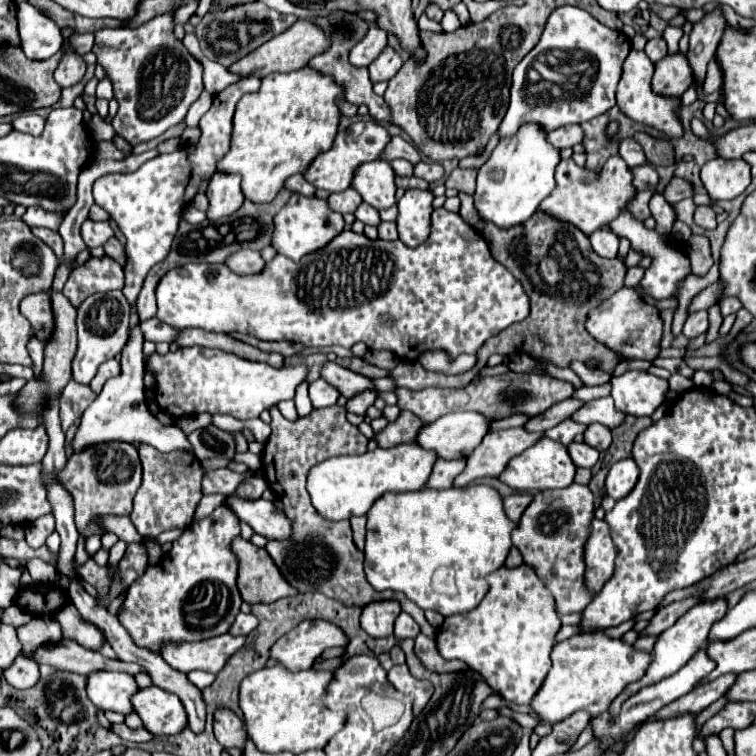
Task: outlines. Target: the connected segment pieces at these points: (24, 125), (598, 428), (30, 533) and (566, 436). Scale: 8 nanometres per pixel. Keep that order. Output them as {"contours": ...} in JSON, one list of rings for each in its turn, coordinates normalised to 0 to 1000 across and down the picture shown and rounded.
{"contours":[[[[29,151],[16,159],[16,167],[24,175],[53,180],[53,175],[58,172],[58,156],[53,156],[50,151]]],[[[780,561],[772,571],[772,585],[791,593],[791,595],[799,595],[807,590],[810,585],[810,577],[807,577],[807,566],[796,563],[796,561]]],[[[58,680],[34,696],[34,717],[40,725],[53,725],[69,704],[71,704],[71,683]]],[[[746,556],[746,558],[735,561],[733,566],[728,566],[728,569],[722,571],[722,577],[730,579],[730,582],[735,582],[735,585],[743,585],[746,590],[751,590],[762,574],[770,574],[770,571],[772,571],[772,566],[775,566],[775,563],[762,561],[759,556]]]]}

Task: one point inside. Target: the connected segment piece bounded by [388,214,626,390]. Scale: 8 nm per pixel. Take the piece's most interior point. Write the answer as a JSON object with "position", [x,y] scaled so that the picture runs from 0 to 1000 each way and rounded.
{"position":[716,336]}

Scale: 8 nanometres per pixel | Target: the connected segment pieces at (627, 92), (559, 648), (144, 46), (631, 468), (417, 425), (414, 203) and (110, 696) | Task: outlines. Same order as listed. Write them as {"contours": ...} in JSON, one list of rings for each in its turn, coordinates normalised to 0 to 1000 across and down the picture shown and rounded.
{"contours":[[[[833,66],[833,71],[825,82],[825,93],[823,93],[823,103],[817,108],[817,119],[815,119],[817,140],[820,140],[823,151],[831,153],[833,159],[854,164],[860,169],[868,169],[868,172],[878,175],[884,183],[902,183],[905,167],[902,167],[902,159],[899,159],[899,151],[897,151],[897,146],[902,143],[902,132],[894,130],[894,127],[868,124],[860,114],[862,98],[865,98],[865,85],[862,85],[862,79],[857,79],[854,69]]],[[[788,836],[788,839],[762,839],[762,841],[757,841],[757,844],[751,844],[751,847],[746,847],[746,849],[738,849],[738,852],[735,852],[735,854],[733,854],[733,860],[730,860],[730,884],[728,884],[728,889],[725,889],[725,894],[722,894],[722,899],[720,899],[720,905],[717,905],[717,907],[714,907],[714,913],[712,913],[712,915],[709,915],[709,921],[706,921],[706,923],[704,923],[704,929],[701,929],[701,937],[704,937],[704,942],[706,942],[706,944],[709,944],[709,947],[712,947],[712,950],[714,950],[714,955],[728,955],[728,958],[735,958],[735,955],[741,955],[741,952],[749,952],[749,950],[751,950],[751,947],[757,947],[757,944],[759,944],[759,942],[765,942],[765,939],[775,939],[775,942],[778,942],[778,943],[779,943],[779,944],[780,944],[780,947],[782,947],[782,951],[780,951],[780,954],[779,954],[779,956],[778,956],[778,959],[776,959],[776,960],[775,960],[775,963],[774,963],[774,964],[772,964],[772,966],[771,966],[771,968],[770,968],[770,970],[769,970],[769,971],[767,971],[767,974],[766,974],[766,975],[765,975],[765,979],[763,979],[763,980],[762,980],[762,981],[761,981],[761,983],[759,983],[759,987],[757,987],[757,989],[754,989],[754,992],[753,992],[753,995],[755,995],[755,993],[759,993],[759,992],[766,992],[766,991],[767,991],[767,989],[770,989],[770,988],[772,988],[772,987],[774,987],[774,985],[775,985],[775,984],[778,984],[778,981],[780,981],[780,980],[782,980],[782,979],[783,979],[783,978],[784,978],[784,966],[783,966],[783,960],[782,960],[782,952],[783,952],[783,951],[784,951],[784,950],[791,950],[791,947],[794,947],[794,944],[796,944],[796,942],[802,942],[802,937],[804,937],[804,931],[807,931],[807,929],[810,929],[810,923],[815,923],[815,918],[817,918],[817,915],[823,915],[823,910],[825,910],[825,905],[833,905],[833,902],[836,902],[836,899],[844,899],[844,897],[847,897],[847,894],[849,894],[849,892],[852,892],[852,884],[857,884],[857,878],[860,878],[860,865],[854,865],[854,862],[844,862],[844,860],[839,860],[839,857],[836,857],[836,854],[831,854],[831,852],[825,852],[825,849],[820,849],[820,847],[812,847],[812,844],[804,844],[804,841],[799,841],[799,839],[794,839],[794,836]]],[[[230,16],[209,19],[183,37],[127,40],[124,71],[148,108],[156,148],[148,156],[151,172],[175,193],[209,183],[243,159],[249,143],[267,124],[267,85],[230,48]]],[[[828,606],[807,616],[807,624],[799,638],[799,648],[812,661],[820,661],[836,648],[841,635],[844,635],[844,616],[836,606]]],[[[532,542],[529,550],[526,550],[526,556],[524,558],[516,558],[503,571],[495,571],[495,579],[492,582],[503,593],[521,593],[526,587],[540,587],[540,585],[548,585],[550,571],[558,566],[558,561],[561,558],[553,550],[548,550],[540,542]]],[[[537,251],[526,265],[526,310],[540,325],[558,323],[569,310],[569,283],[571,283],[574,257],[569,251]]],[[[127,886],[116,892],[114,897],[114,915],[122,931],[132,939],[151,939],[169,944],[175,942],[172,921],[180,915],[183,907],[177,902],[177,894],[167,889],[143,889],[143,886]]]]}

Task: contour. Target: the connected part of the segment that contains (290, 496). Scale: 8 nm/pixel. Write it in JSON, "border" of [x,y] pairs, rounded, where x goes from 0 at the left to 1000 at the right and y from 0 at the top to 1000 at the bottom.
{"border":[[[450,534],[415,540],[407,550],[399,550],[392,558],[378,556],[368,545],[368,540],[360,540],[357,548],[360,548],[360,558],[357,558],[360,574],[347,598],[347,622],[349,622],[349,632],[354,643],[373,661],[378,683],[389,690],[386,714],[381,717],[357,714],[352,720],[352,728],[360,735],[362,746],[370,751],[373,762],[378,762],[378,767],[397,783],[426,783],[429,788],[442,791],[460,802],[484,802],[492,794],[511,794],[511,791],[526,794],[532,807],[548,815],[557,837],[574,844],[577,833],[566,825],[561,808],[550,804],[550,799],[545,799],[534,786],[519,783],[519,780],[500,783],[487,772],[481,751],[479,751],[481,733],[466,717],[463,690],[458,688],[458,690],[439,693],[429,688],[415,675],[410,664],[410,653],[405,648],[405,632],[413,616],[439,603],[481,601],[487,579],[476,574],[476,569],[458,556],[458,540]]]}

